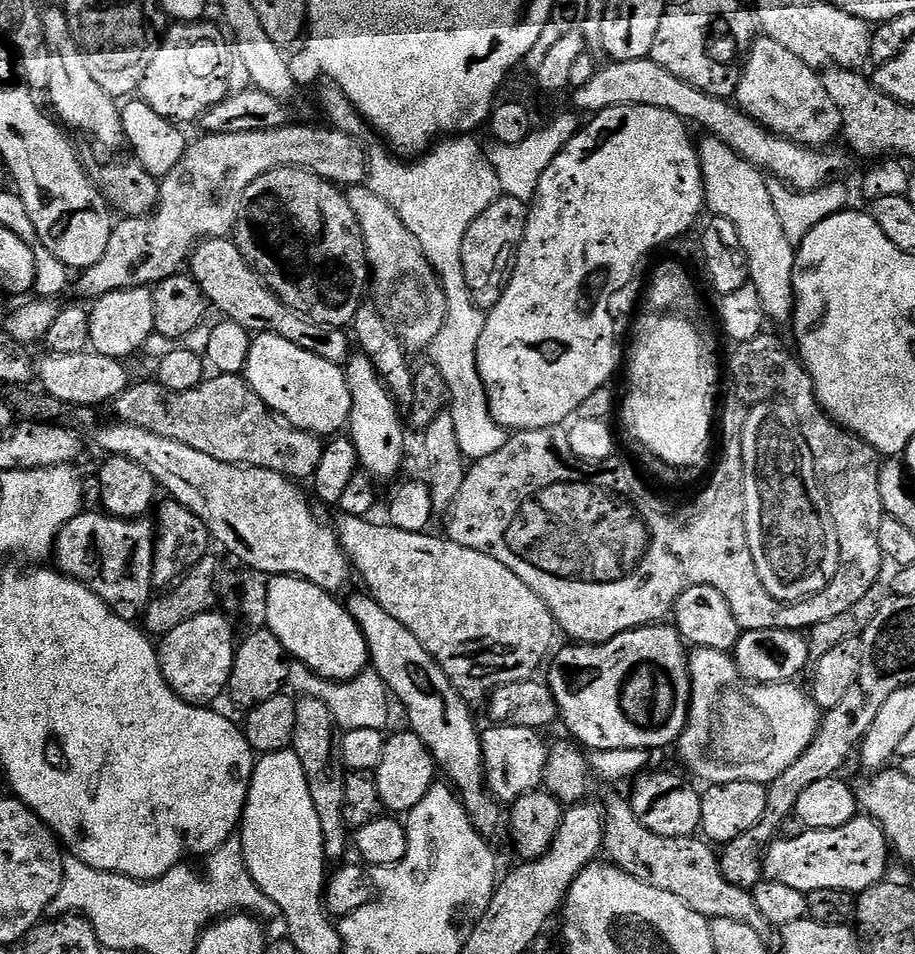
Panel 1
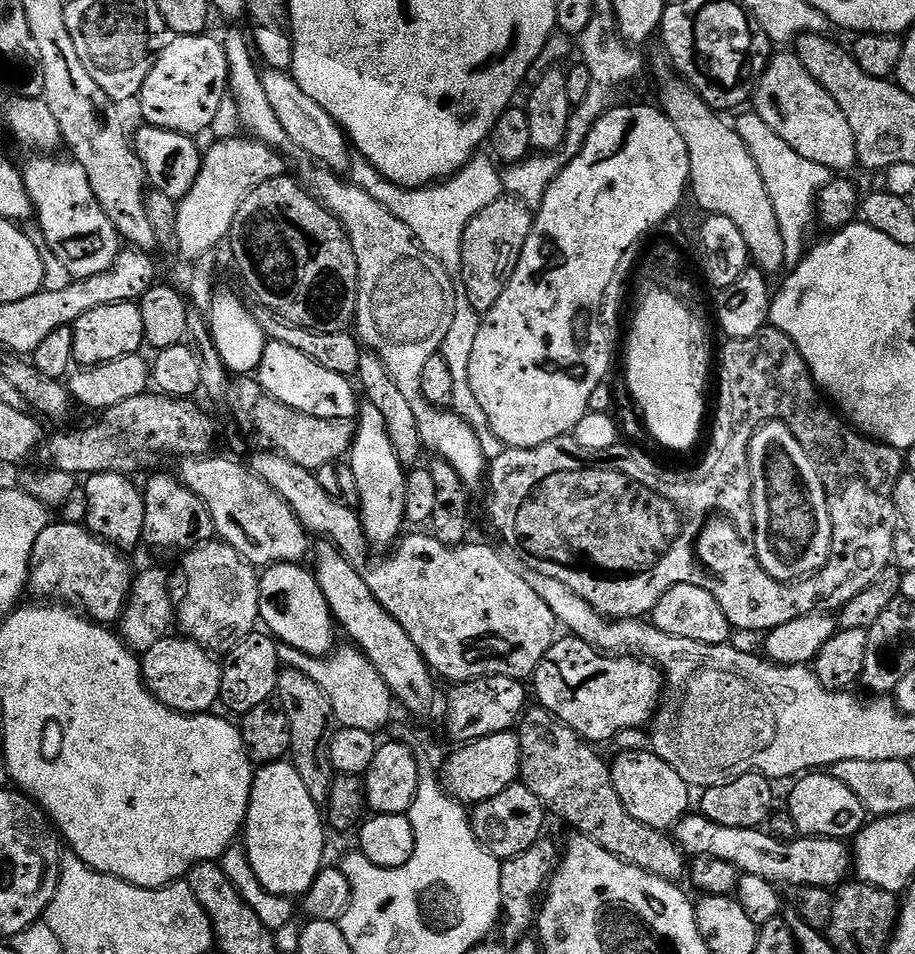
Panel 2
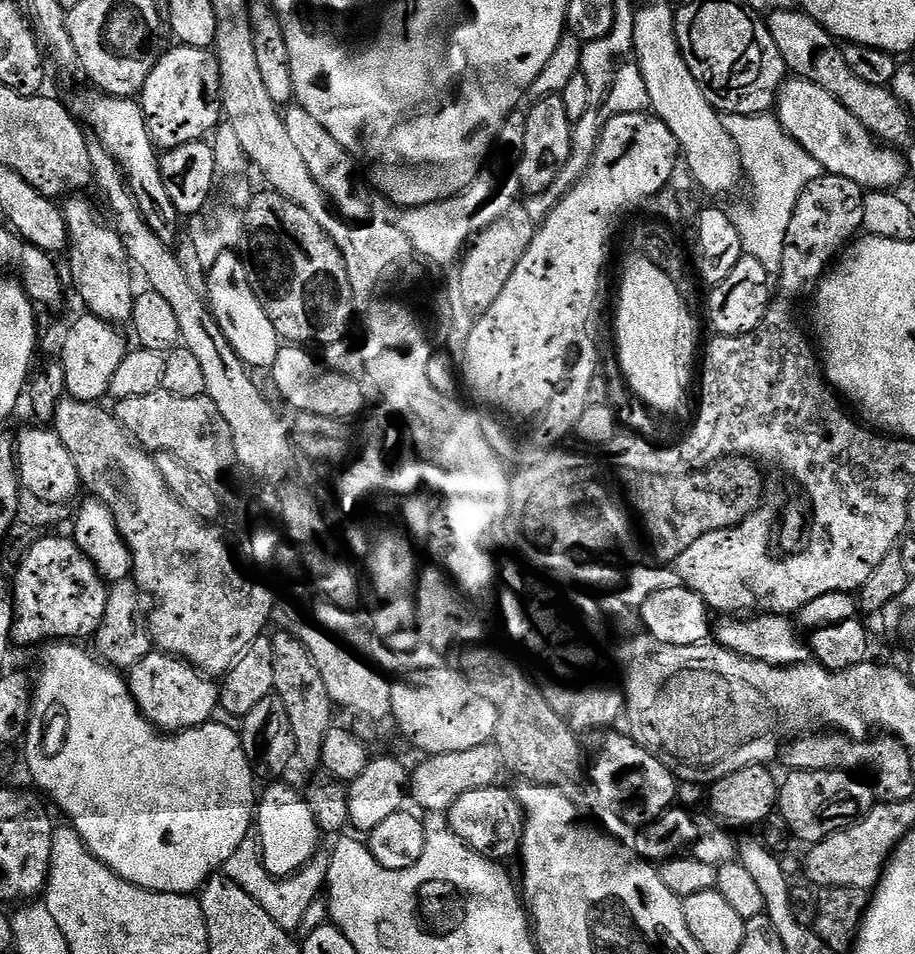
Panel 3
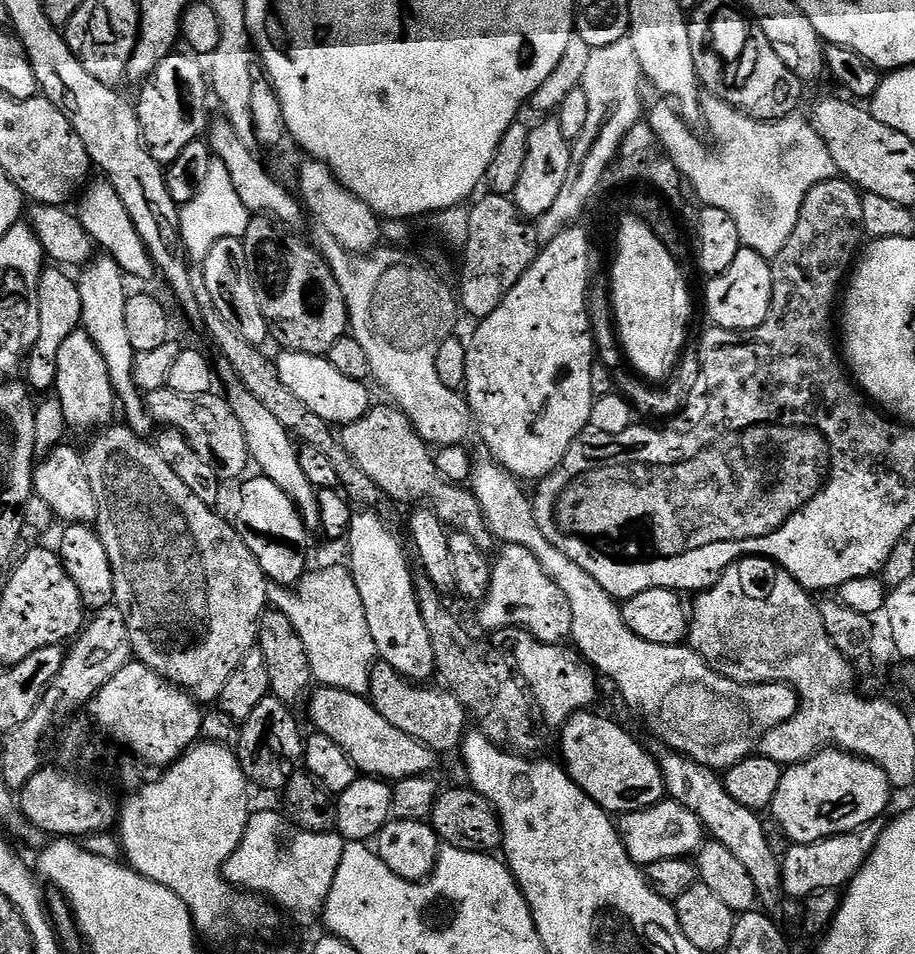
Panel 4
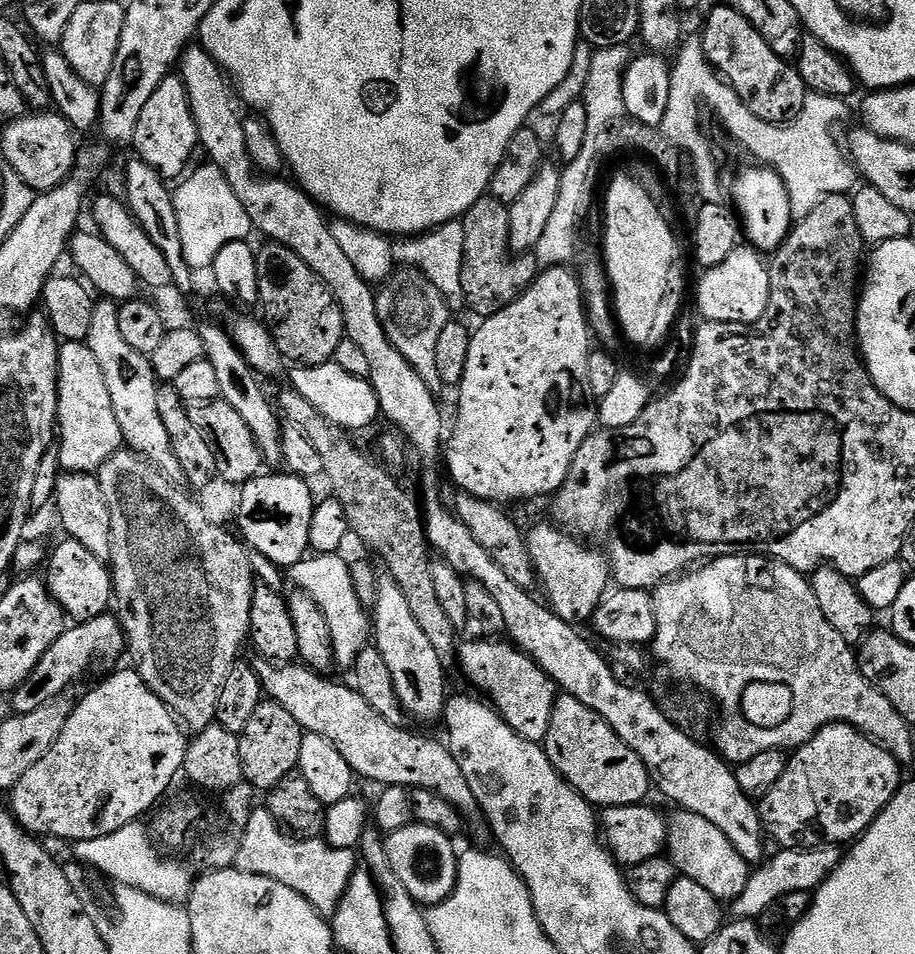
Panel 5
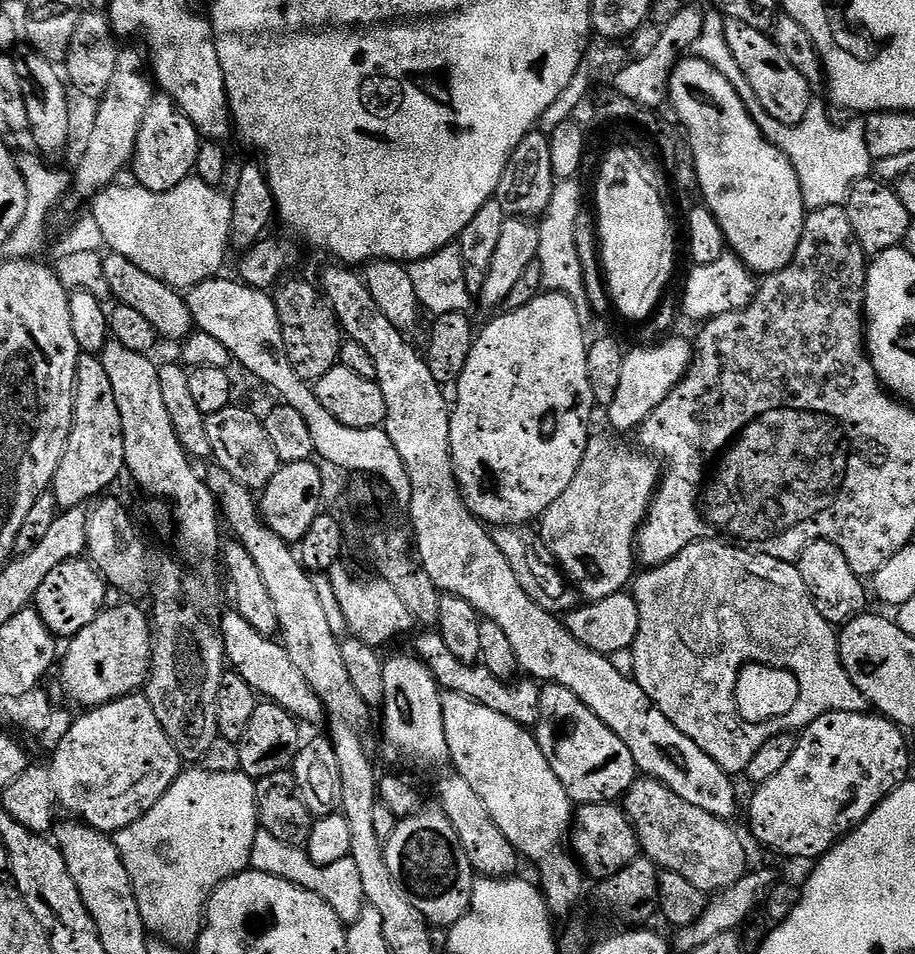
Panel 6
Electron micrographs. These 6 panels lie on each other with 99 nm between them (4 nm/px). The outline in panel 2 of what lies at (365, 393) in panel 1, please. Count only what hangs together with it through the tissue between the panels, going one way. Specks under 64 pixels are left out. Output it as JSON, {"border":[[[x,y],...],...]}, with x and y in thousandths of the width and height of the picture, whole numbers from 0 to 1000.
{"border":[[[395,422],[389,447],[389,458],[386,461],[384,458],[383,461],[383,478],[385,474],[385,503],[389,506],[390,518],[393,519],[391,536],[398,562],[408,575],[427,575],[443,557],[440,553],[444,550],[446,532],[444,491],[436,484],[431,466],[426,463],[426,456],[423,455],[422,439],[417,438],[412,426]]]}

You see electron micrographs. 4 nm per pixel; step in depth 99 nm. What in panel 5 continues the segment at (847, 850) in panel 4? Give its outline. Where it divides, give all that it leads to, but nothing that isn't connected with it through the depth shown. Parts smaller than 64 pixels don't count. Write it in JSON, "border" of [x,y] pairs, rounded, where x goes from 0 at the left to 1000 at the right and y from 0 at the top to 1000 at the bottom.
{"border":[[[861,887],[852,891],[849,897],[840,896],[819,917],[815,933],[811,933],[811,937],[807,937],[807,941],[799,944],[798,956],[799,952],[801,956],[799,959],[807,964],[826,964],[838,952],[844,952],[847,948],[849,951],[863,937],[869,935],[891,936],[896,928],[905,923],[908,914],[918,907],[919,896],[919,890],[914,887],[899,889]]]}

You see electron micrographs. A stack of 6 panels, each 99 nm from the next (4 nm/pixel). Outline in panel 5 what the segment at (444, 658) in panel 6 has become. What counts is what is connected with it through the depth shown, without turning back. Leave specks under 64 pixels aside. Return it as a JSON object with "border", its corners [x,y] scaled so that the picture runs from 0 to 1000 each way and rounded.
{"border":[[[523,669],[502,676],[501,700],[521,721],[526,731],[532,732],[555,760],[575,778],[593,781],[601,765],[601,748],[610,729],[608,716],[592,702],[592,698],[576,688],[563,675],[551,669]]]}

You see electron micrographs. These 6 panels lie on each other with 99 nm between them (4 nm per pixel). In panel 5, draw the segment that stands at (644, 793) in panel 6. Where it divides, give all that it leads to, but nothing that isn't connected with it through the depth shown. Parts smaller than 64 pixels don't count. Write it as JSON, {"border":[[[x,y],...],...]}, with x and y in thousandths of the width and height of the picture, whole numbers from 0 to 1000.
{"border":[[[746,849],[736,850],[730,866],[730,883],[728,886],[729,896],[740,915],[750,920],[758,920],[763,929],[776,933],[780,941],[788,945],[799,945],[815,933],[815,925],[820,917],[820,908],[811,895],[802,889],[802,883],[780,866],[780,862],[767,857],[762,851],[750,851]]]}

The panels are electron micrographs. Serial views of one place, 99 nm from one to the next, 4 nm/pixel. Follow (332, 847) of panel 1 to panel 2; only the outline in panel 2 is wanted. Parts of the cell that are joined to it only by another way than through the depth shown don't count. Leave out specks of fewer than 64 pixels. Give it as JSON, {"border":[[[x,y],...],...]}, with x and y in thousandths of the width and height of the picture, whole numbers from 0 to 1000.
{"border":[[[311,699],[307,703],[302,730],[313,744],[313,753],[317,757],[317,798],[330,813],[331,823],[343,841],[349,845],[357,844],[365,817],[363,802],[358,800],[358,786],[355,783],[365,766],[361,732],[356,732],[352,719],[348,719],[348,715],[343,715],[327,699]]]}

